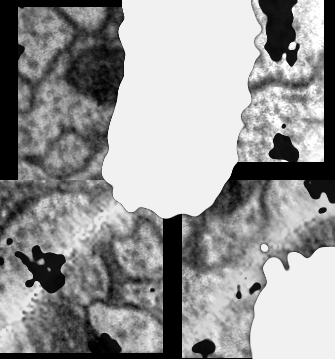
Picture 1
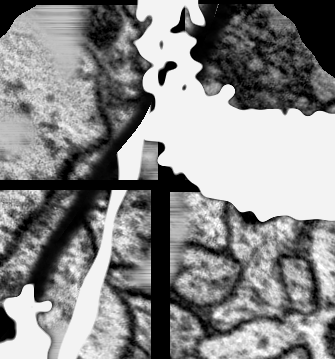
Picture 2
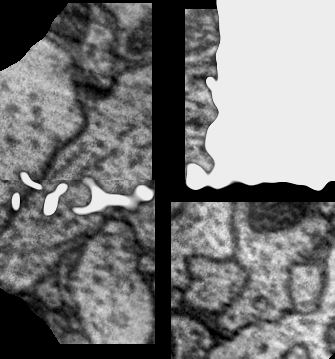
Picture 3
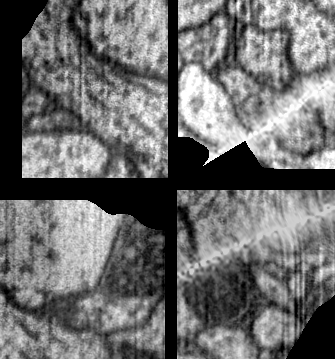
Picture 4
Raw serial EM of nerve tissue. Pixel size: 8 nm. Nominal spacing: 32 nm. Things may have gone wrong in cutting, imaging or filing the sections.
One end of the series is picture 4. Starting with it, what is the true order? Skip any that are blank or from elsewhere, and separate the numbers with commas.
4, 1, 3, 2

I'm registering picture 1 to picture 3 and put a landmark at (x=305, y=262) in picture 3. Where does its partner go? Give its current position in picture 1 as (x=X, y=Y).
(x=80, y=137)

